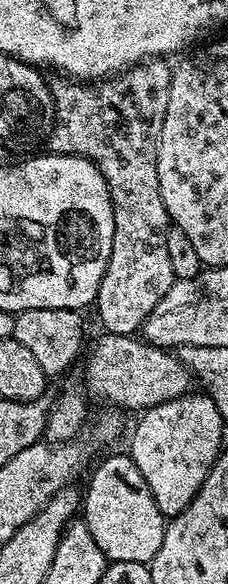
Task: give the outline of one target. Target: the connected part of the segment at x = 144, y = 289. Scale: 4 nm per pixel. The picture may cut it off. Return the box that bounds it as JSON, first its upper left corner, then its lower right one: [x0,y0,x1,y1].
[46,58,177,336]

